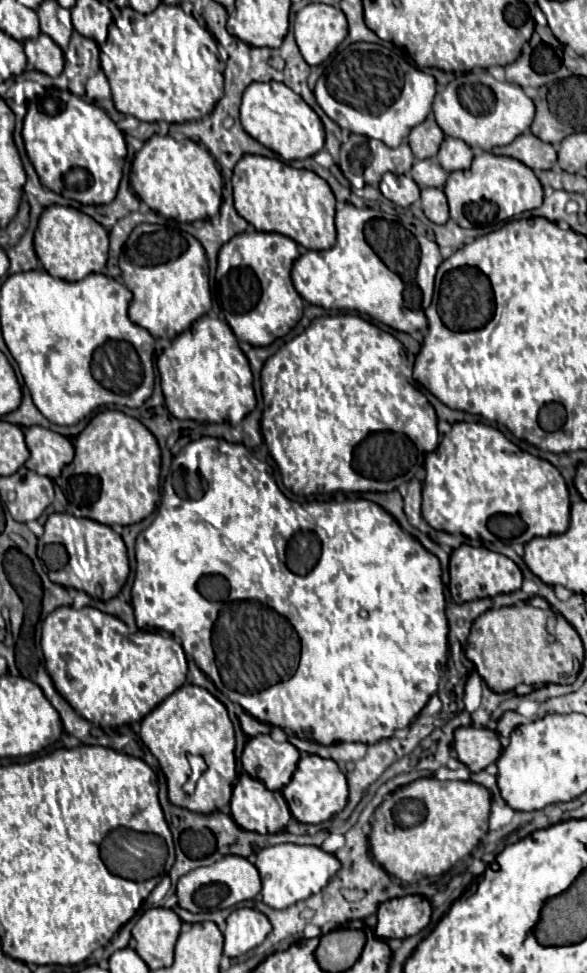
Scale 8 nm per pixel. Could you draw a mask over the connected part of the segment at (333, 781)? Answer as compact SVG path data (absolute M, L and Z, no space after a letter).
M306 754L300 758L290 784L282 790L292 816L304 824L320 824L330 820L334 814L342 812L348 800L346 776L340 772L334 760L324 760L320 756Z

